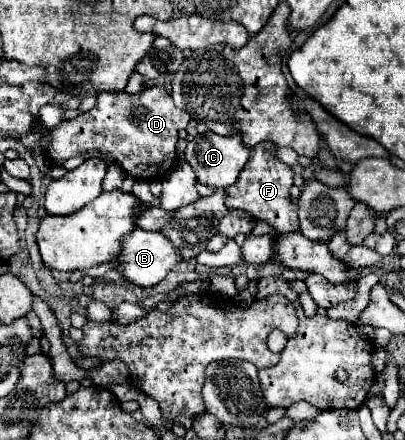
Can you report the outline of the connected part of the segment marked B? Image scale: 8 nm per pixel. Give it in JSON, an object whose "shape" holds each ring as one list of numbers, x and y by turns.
{"shape":[[134,229,122,239,120,269,122,275,142,287,160,283,176,265,180,265,180,251,162,235,162,231]]}

